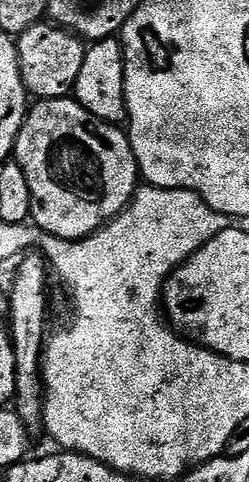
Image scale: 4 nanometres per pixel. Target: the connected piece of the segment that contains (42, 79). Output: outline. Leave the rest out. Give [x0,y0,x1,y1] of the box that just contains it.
[19,25,85,99]

